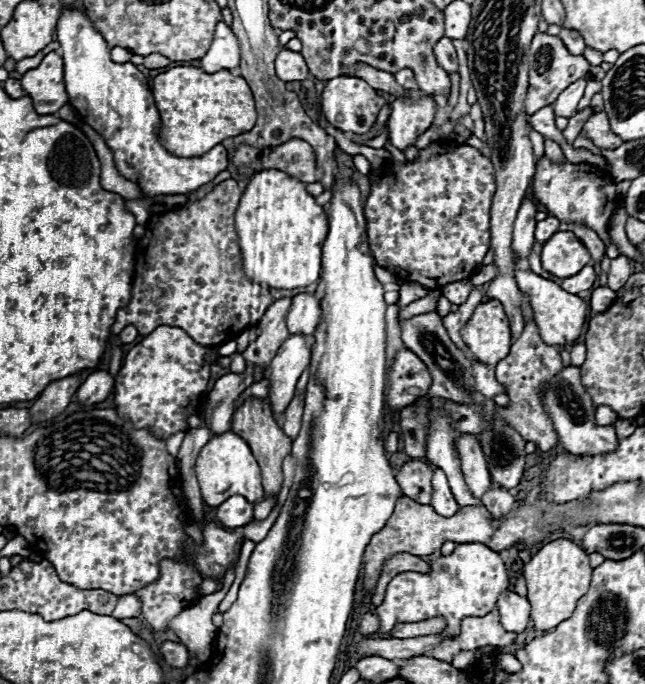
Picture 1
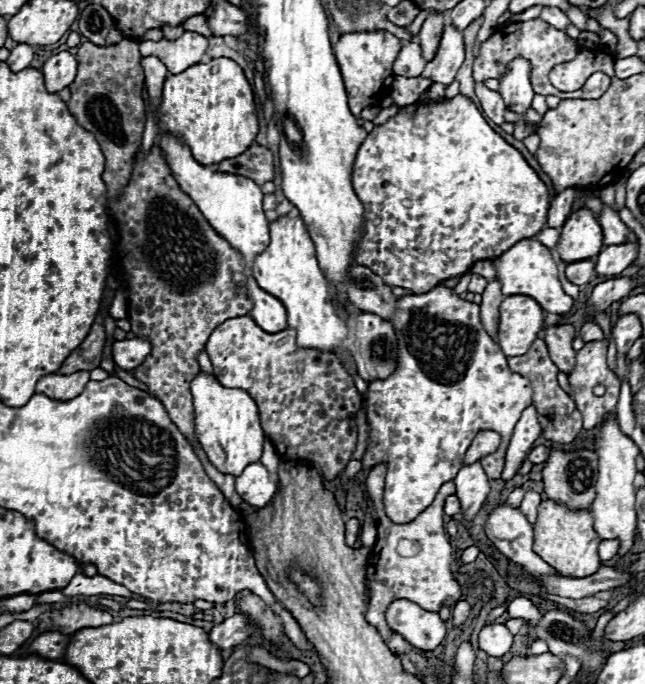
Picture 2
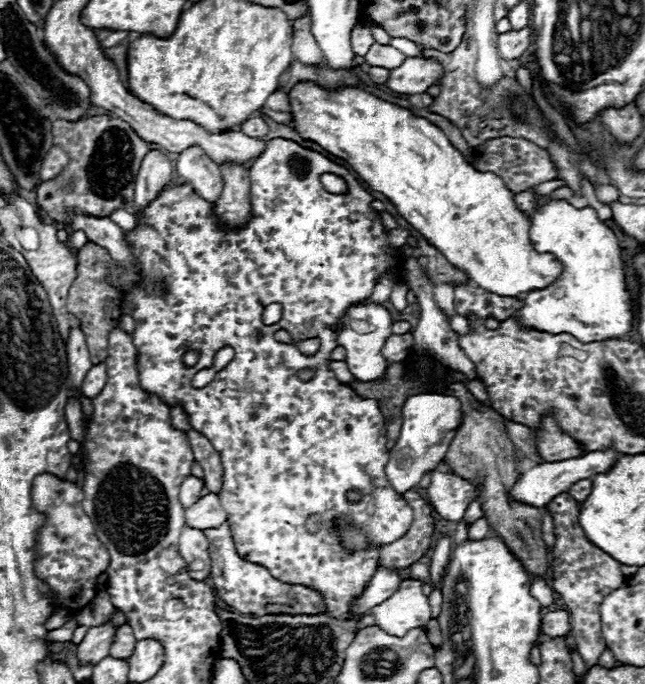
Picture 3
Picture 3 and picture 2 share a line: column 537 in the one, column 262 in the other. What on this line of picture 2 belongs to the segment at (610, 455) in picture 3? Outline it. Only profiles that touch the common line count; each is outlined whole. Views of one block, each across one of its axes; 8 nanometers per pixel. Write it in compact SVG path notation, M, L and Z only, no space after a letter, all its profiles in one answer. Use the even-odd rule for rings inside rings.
M256 462L256 464L246 466L244 472L236 476L236 492L250 506L262 508L274 498L276 482L270 478L266 468L260 462Z

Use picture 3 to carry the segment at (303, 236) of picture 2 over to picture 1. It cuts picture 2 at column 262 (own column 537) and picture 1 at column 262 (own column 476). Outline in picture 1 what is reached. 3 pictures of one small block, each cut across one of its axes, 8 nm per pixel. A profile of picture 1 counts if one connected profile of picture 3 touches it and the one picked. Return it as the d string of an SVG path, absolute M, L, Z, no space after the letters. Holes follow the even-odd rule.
M280 170L256 172L236 210L236 234L242 252L242 270L248 280L276 290L310 286L320 278L322 244L328 236L328 218L304 188L304 182Z

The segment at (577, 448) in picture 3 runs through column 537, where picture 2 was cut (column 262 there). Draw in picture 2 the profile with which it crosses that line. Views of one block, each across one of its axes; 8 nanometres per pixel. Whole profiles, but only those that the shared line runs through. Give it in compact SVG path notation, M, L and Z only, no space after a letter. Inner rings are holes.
M200 372L192 380L194 396L194 428L208 460L222 472L238 476L246 464L254 464L262 456L264 432L260 428L258 408L254 400L238 388L224 388L212 374Z

